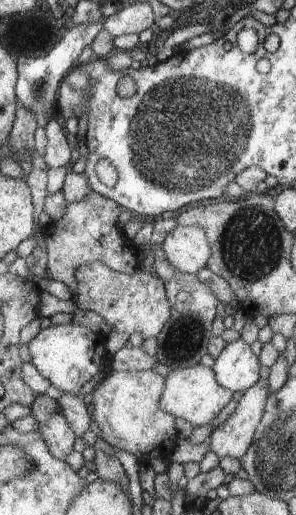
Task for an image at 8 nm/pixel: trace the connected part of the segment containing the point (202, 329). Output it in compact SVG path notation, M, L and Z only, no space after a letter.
M153 245L152 248L155 250L155 272L164 280L166 297L171 305L170 319L155 337L158 342L156 359L159 363L168 366L170 370L192 367L208 352L208 346L213 337L212 324L217 314L215 309L219 301L213 291L201 282L196 274L177 270L167 260L161 246Z

